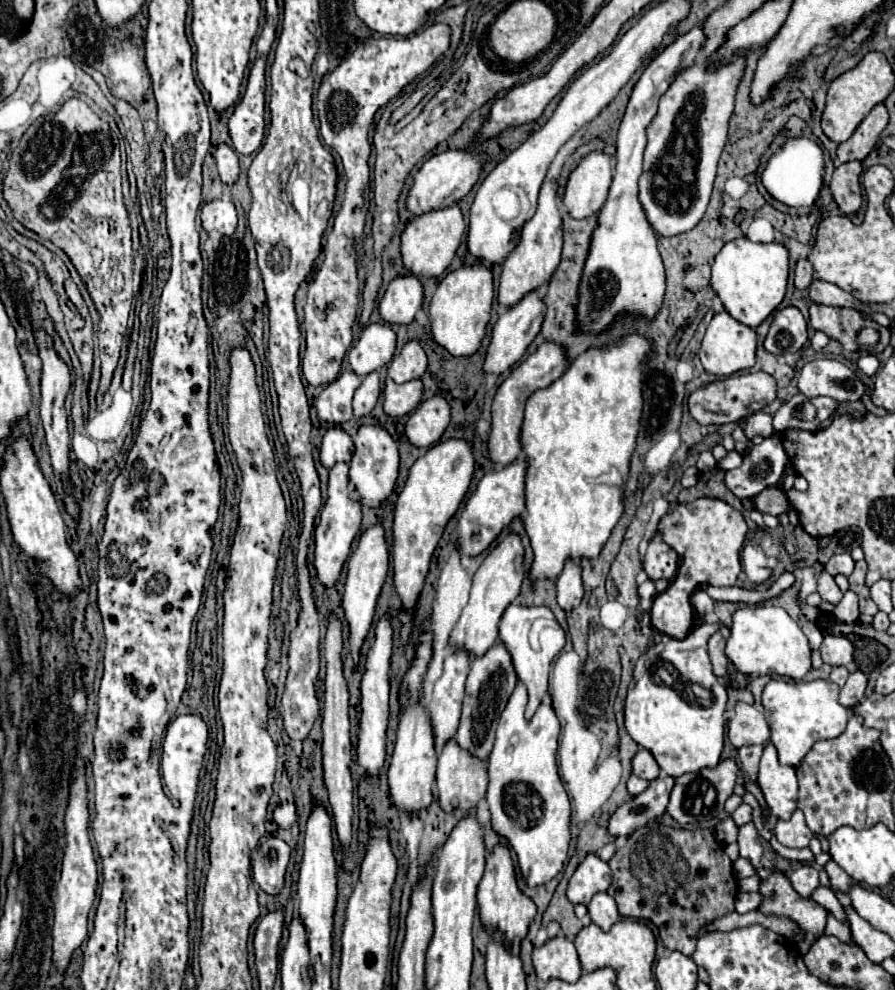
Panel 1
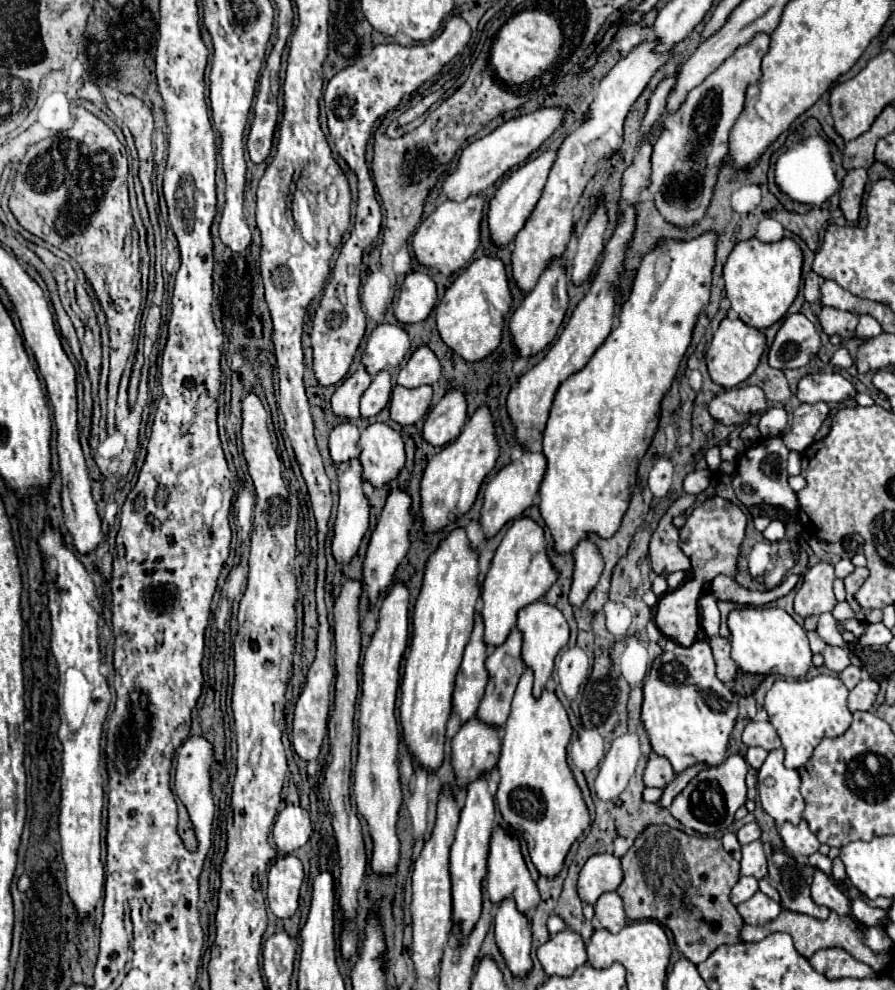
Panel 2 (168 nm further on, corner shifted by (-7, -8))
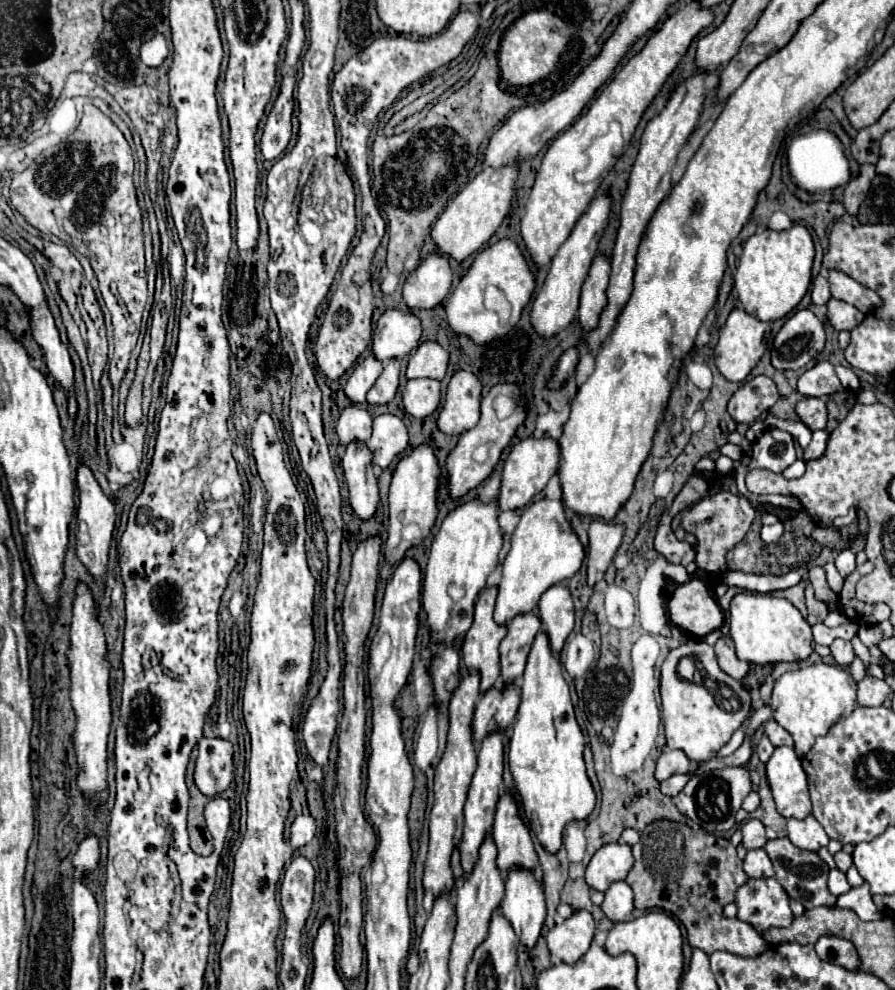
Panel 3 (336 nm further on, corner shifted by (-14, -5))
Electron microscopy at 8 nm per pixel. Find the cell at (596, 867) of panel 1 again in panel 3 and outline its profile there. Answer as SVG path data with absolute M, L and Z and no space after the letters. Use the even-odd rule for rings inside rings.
M617 842L605 844L593 854L585 872L585 880L593 890L605 892L613 882L625 880L631 866L633 866L631 846Z

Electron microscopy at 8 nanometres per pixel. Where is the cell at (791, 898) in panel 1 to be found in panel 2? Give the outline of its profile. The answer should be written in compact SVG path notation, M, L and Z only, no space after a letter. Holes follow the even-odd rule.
M772 851L768 855L768 883L778 889L782 907L796 913L806 913L816 919L828 917L830 909L816 905L810 897L814 867L800 863L784 851Z

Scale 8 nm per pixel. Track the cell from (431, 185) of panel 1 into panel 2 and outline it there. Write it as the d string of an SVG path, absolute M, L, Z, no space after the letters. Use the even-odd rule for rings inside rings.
M542 107L532 113L524 113L520 117L508 119L498 129L494 129L482 139L476 139L462 151L458 169L446 177L442 191L448 195L448 199L456 199L456 201L464 201L468 195L486 191L506 171L524 163L534 151L538 151L540 145L562 125L564 115L566 115L566 109L562 107Z

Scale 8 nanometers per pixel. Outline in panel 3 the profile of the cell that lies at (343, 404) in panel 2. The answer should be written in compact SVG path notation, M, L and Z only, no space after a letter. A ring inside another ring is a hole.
M375 356L363 358L355 368L353 374L349 376L345 384L345 394L353 404L365 404L365 396L383 372L383 364Z

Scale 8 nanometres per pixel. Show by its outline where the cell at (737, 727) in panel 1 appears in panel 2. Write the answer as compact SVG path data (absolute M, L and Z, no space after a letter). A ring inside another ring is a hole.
M750 721L742 733L742 741L746 747L762 747L766 751L772 751L772 749L780 749L782 743L780 743L780 737L778 733L774 731L774 727L766 721Z

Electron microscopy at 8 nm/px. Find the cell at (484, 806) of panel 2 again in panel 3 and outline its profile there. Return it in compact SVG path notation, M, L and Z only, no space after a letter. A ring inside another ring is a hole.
M501 732L487 736L477 754L477 770L473 774L469 794L467 794L467 804L465 804L465 830L463 838L459 842L459 852L461 852L461 868L463 868L463 878L471 876L471 870L475 868L475 862L479 860L479 846L485 842L487 834L493 828L493 818L495 818L495 808L499 800L499 786L501 786L501 776L503 776L503 736Z

